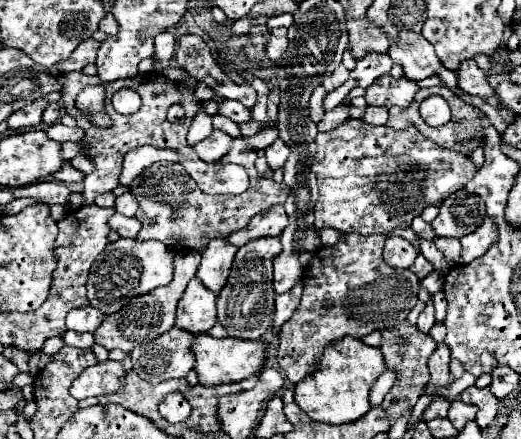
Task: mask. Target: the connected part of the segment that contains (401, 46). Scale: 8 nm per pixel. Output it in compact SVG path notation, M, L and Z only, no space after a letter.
M402 30L402 38L396 38L388 50L394 62L400 62L404 68L404 76L410 80L424 80L428 76L440 76L444 86L452 92L462 92L458 86L458 74L444 68L444 64L434 54L432 44L412 30Z

